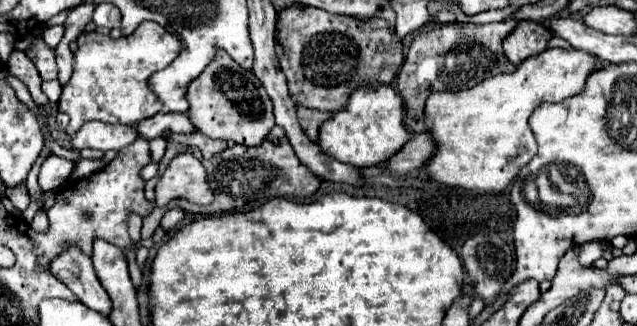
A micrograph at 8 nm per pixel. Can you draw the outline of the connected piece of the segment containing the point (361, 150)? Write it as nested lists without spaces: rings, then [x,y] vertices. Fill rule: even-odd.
[[[360,86],[360,90],[350,94],[348,104],[342,110],[332,112],[332,118],[322,124],[318,144],[326,156],[344,164],[358,168],[376,166],[386,162],[408,140],[410,134],[402,124],[402,114],[402,98],[392,86]]]

